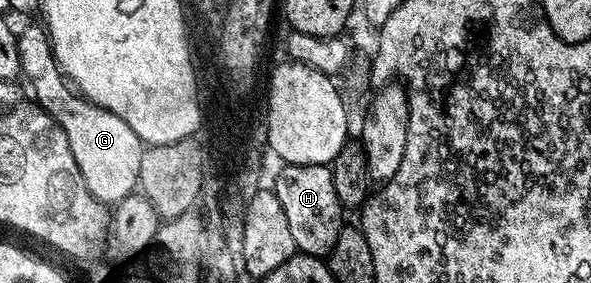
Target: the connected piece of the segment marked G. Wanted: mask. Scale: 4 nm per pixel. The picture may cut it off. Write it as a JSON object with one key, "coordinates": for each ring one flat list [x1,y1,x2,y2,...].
{"coordinates":[[43,25,24,27,17,33,16,40,21,75,30,82,36,103,62,126,74,160,86,178,87,188,107,204,117,204,131,195,139,185,143,141,118,115,93,104,69,87]]}

